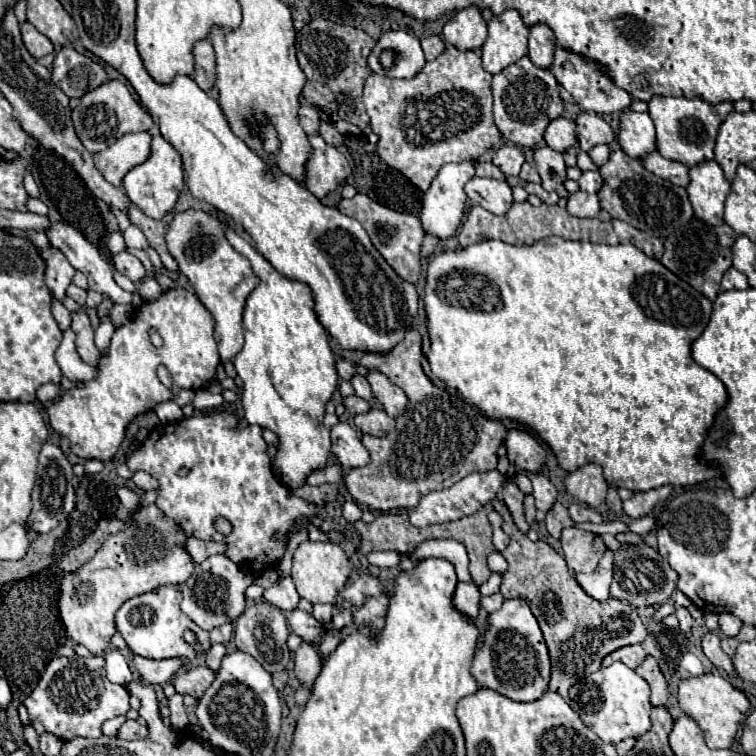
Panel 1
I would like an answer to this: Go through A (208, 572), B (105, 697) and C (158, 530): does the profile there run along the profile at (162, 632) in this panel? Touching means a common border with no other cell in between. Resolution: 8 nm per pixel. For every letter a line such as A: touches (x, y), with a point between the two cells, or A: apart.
A: touches (187, 615)
B: apart
C: touches (139, 595)

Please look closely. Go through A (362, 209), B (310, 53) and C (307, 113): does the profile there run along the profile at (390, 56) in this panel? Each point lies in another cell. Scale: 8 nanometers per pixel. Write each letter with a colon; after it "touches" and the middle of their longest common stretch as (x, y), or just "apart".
A: apart
B: touches (368, 56)
C: apart

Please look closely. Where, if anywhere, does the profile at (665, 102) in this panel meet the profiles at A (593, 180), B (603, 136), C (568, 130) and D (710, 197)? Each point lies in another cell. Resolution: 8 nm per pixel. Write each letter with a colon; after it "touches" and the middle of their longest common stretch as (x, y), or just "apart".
A: apart
B: apart
C: apart
D: touches (702, 162)

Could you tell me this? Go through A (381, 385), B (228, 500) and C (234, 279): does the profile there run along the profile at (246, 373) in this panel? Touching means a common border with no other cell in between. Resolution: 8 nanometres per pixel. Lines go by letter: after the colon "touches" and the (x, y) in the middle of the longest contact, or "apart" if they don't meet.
A: apart
B: touches (277, 479)
C: touches (250, 292)

